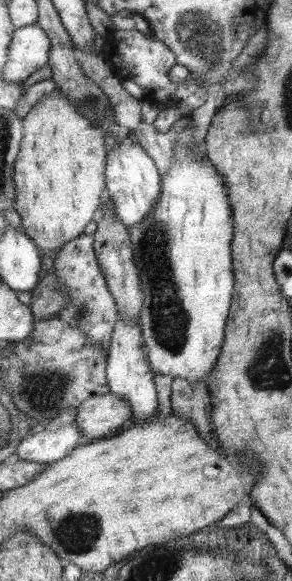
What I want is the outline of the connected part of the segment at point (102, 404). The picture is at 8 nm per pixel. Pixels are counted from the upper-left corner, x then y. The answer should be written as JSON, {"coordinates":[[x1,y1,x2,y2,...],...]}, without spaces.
{"coordinates":[[110,392,93,396,76,406,76,424,81,431,78,446,86,446,93,440,104,438,115,428,129,420,131,409,122,396]]}

